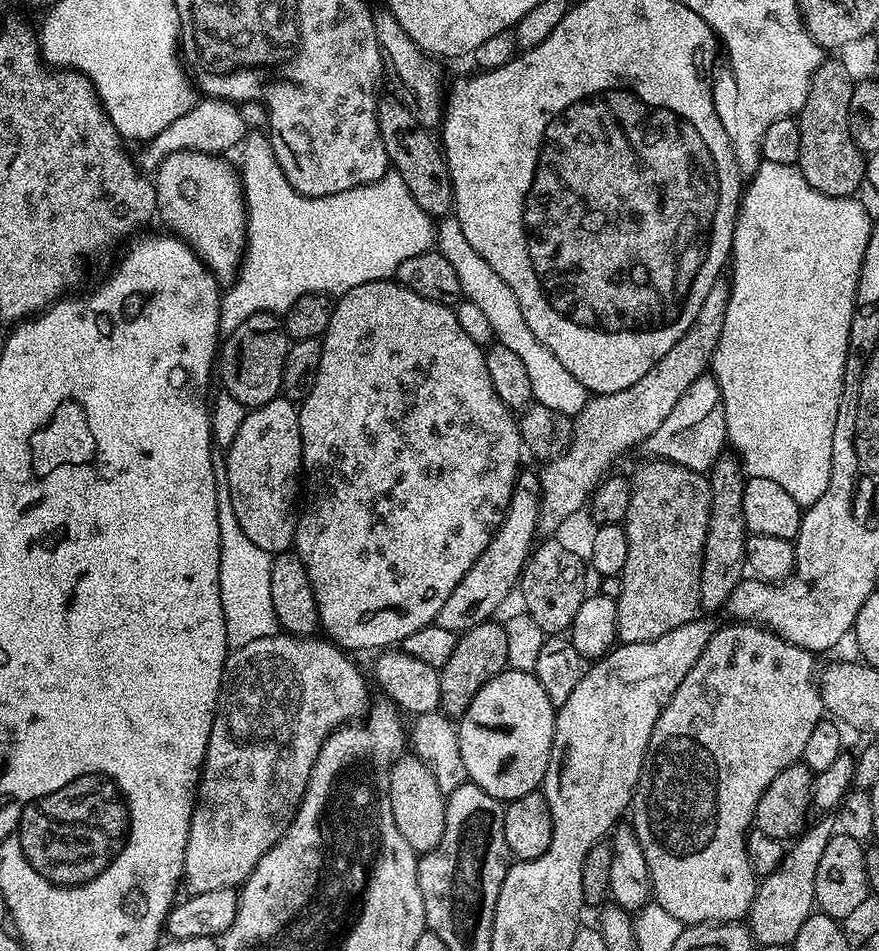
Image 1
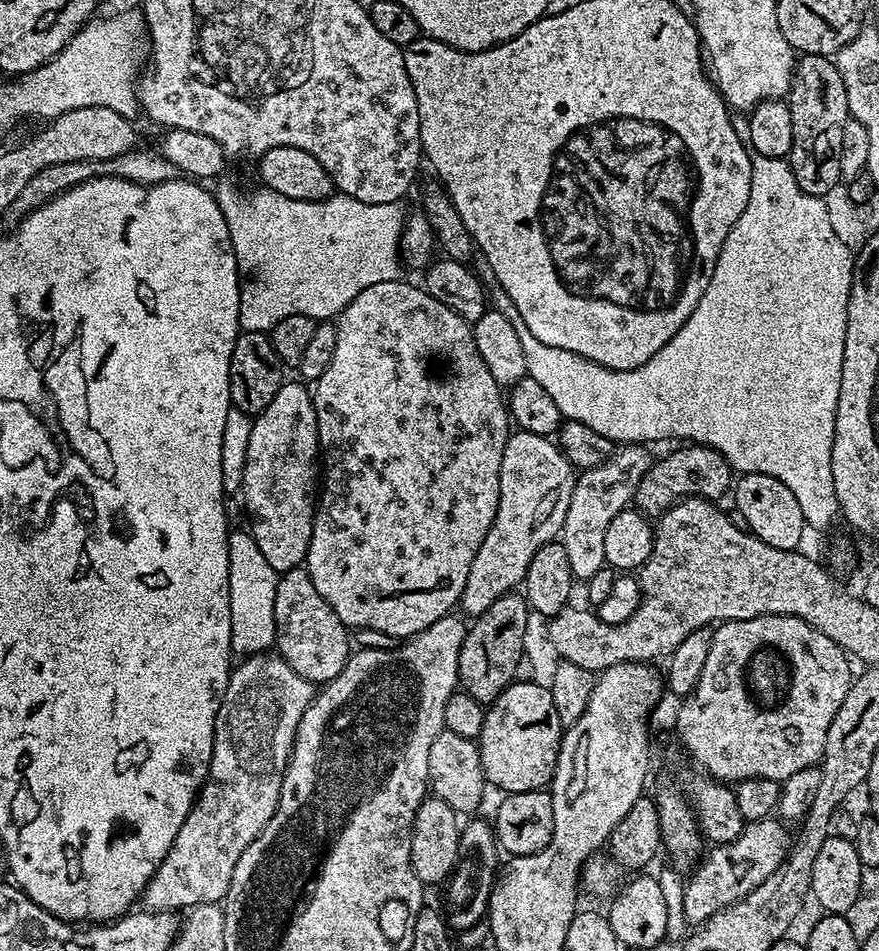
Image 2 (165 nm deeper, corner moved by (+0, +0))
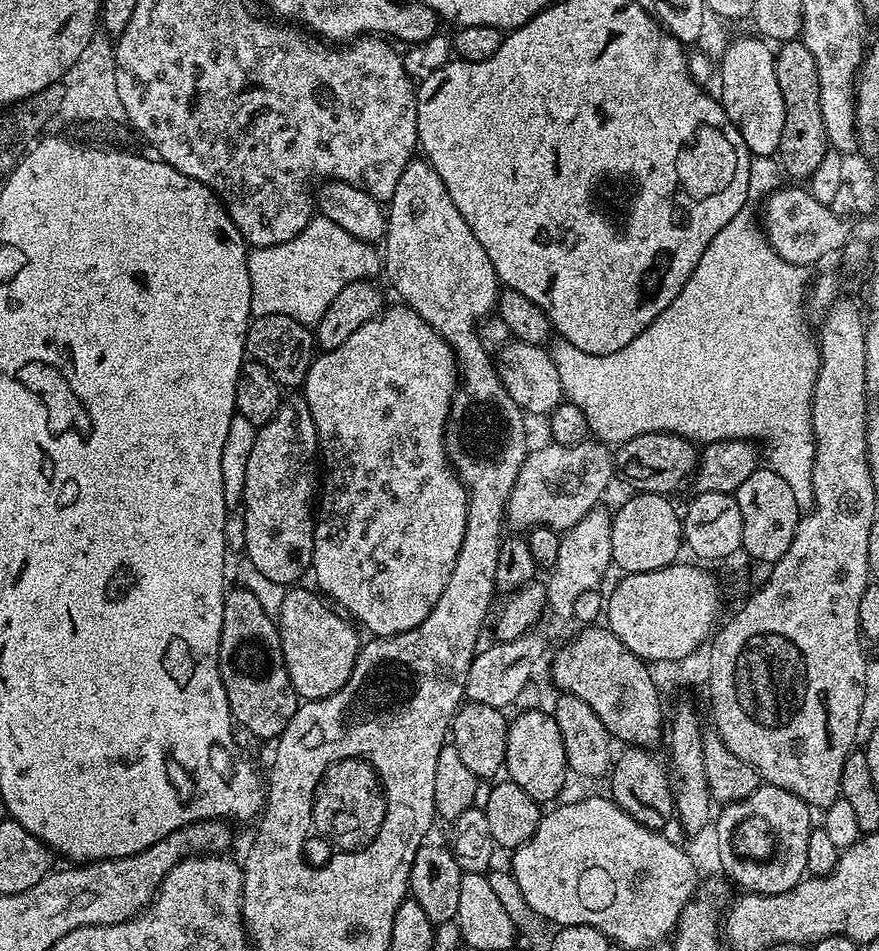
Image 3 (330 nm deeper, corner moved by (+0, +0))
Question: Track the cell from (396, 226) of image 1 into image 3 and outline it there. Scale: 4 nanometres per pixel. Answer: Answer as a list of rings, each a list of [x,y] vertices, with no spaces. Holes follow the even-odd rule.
[[[317,215],[315,219],[289,240],[281,239],[279,242],[269,243],[266,248],[252,248],[249,251],[247,270],[252,287],[250,306],[253,317],[286,314],[298,322],[315,326],[322,318],[322,314],[326,314],[326,306],[330,306],[330,302],[334,302],[334,298],[338,298],[338,293],[346,290],[350,282],[372,280],[376,275],[381,275],[382,256],[373,245],[367,244],[365,240],[359,240],[354,234],[348,234],[346,230],[342,230],[342,226],[337,226],[324,216]]]

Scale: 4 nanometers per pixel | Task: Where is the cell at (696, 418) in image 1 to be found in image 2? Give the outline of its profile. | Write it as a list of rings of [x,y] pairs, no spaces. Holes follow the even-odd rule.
[[[644,446],[617,447],[609,460],[604,460],[593,468],[585,468],[577,475],[574,494],[570,494],[570,507],[566,509],[566,522],[559,534],[559,539],[566,550],[566,558],[570,558],[570,570],[577,581],[587,582],[600,568],[605,567],[605,539],[610,518],[614,518],[614,514],[625,511],[632,504],[632,496],[642,474],[646,474],[646,470],[654,462],[653,457],[648,457],[648,451],[649,449]]]

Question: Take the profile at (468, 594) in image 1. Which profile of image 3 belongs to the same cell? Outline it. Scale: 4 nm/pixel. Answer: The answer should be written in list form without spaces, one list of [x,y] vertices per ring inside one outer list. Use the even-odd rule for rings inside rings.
[[[603,442],[545,444],[545,448],[533,447],[522,462],[522,470],[518,470],[506,509],[509,529],[573,528],[591,508],[601,503],[600,495],[607,490],[612,476],[614,480],[614,456],[609,445]]]

